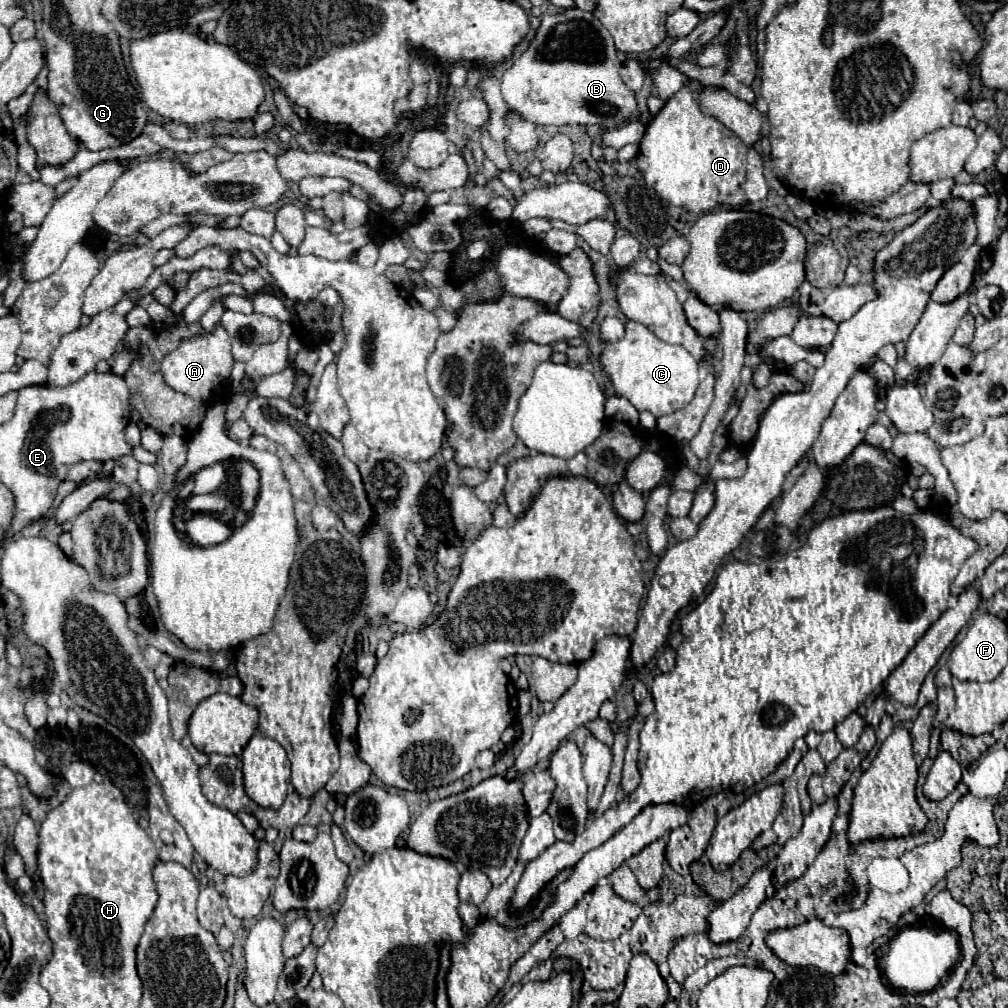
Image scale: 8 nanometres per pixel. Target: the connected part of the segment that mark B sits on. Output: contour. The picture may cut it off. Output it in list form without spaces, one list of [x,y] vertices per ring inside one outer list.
[[[568,8],[564,12],[544,16],[528,48],[512,60],[502,72],[500,92],[512,112],[518,112],[536,126],[566,126],[566,124],[598,124],[604,128],[618,128],[636,112],[634,92],[628,90],[614,66],[616,50],[610,32],[600,24],[592,12]]]

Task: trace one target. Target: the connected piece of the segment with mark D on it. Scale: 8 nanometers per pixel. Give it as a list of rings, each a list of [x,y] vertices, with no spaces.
[[[690,80],[678,94],[668,98],[662,110],[650,120],[636,152],[636,166],[644,182],[654,188],[664,202],[696,214],[726,204],[738,192],[738,186],[746,180],[746,154],[750,152],[750,148],[716,118],[700,110],[694,96],[702,92],[702,88],[700,82]]]

